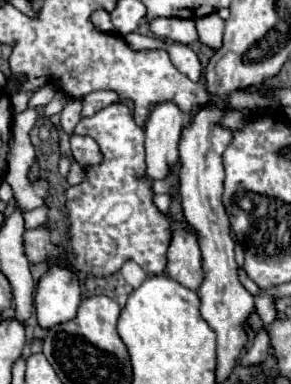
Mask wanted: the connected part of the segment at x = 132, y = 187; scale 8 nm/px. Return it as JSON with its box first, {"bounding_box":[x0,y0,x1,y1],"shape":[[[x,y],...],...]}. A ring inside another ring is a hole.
{"bounding_box":[67,101,167,277],"shape":[[[121,101],[111,103],[91,117],[83,117],[75,135],[93,137],[103,153],[103,163],[87,167],[87,179],[67,189],[67,209],[71,221],[71,267],[97,277],[113,275],[127,259],[141,265],[145,273],[165,271],[167,219],[151,203],[151,181],[145,177],[143,127],[133,121],[129,107]]]}

